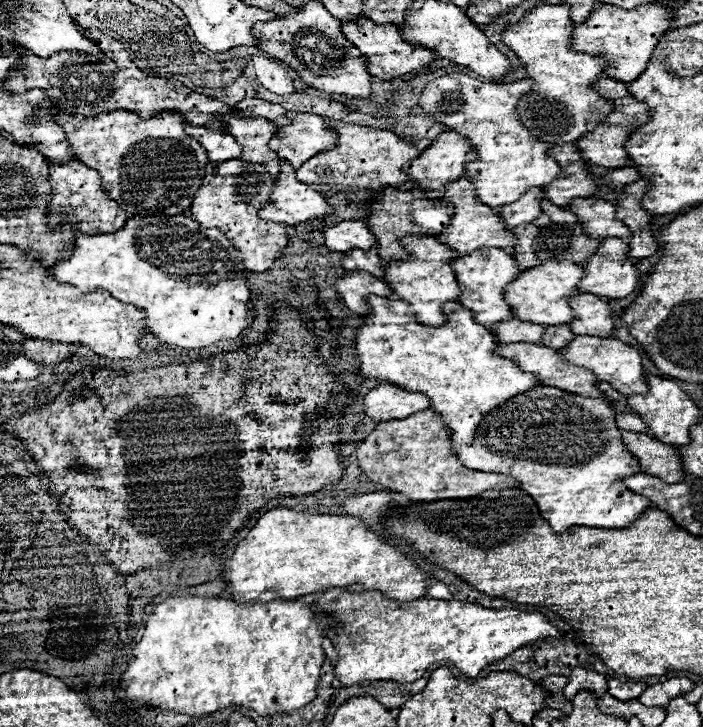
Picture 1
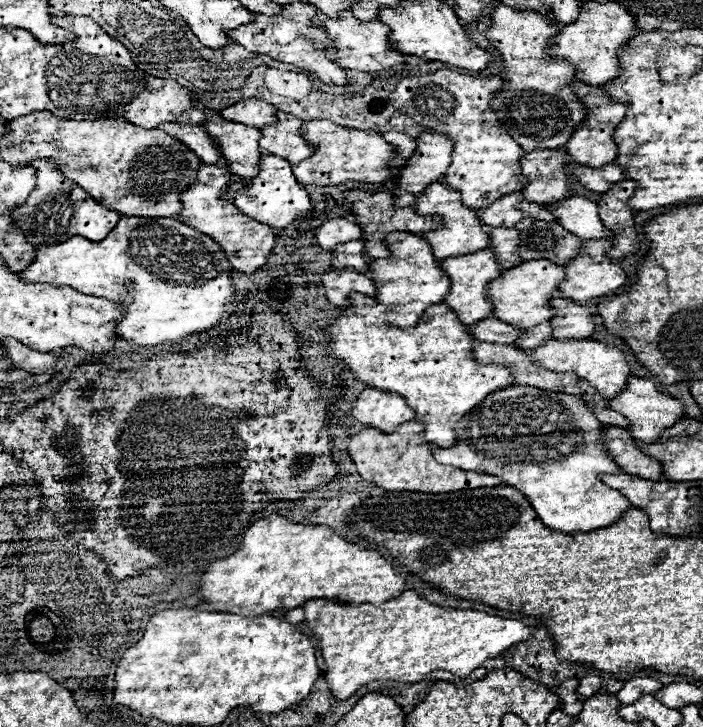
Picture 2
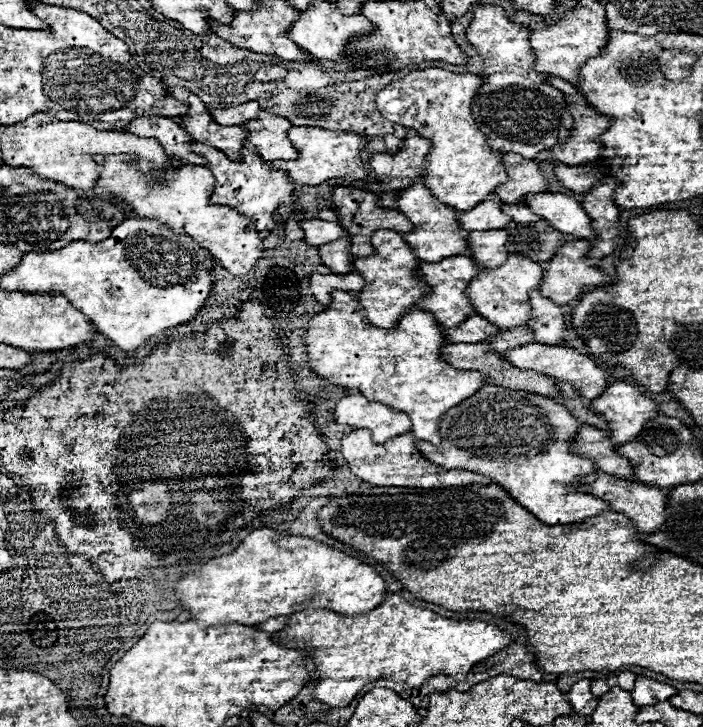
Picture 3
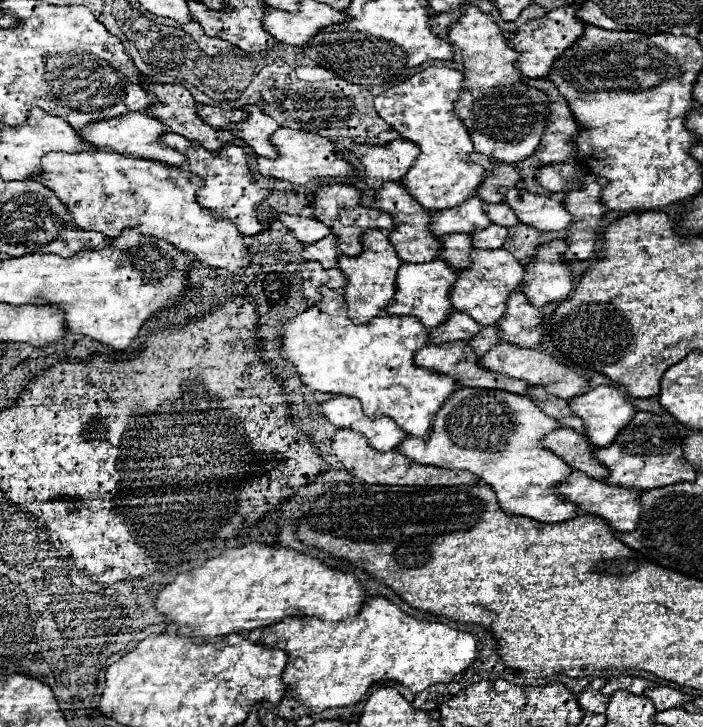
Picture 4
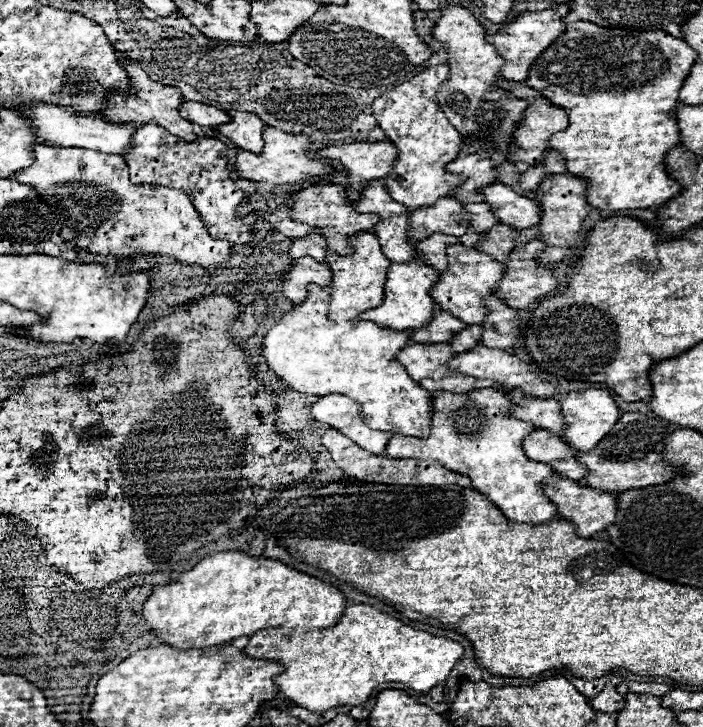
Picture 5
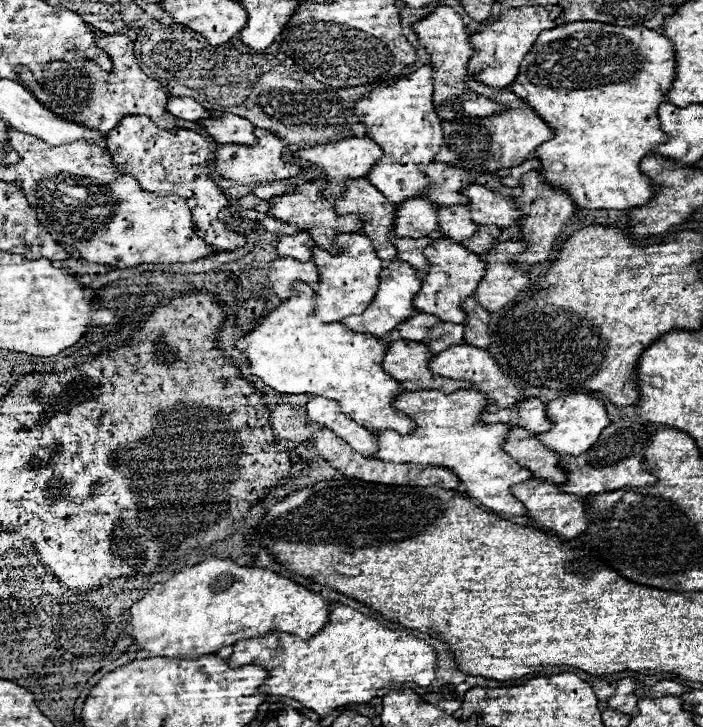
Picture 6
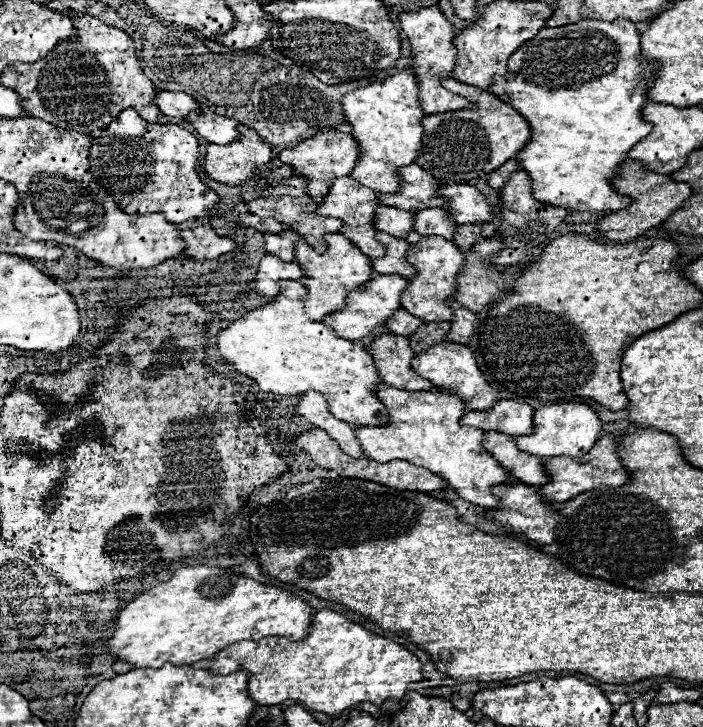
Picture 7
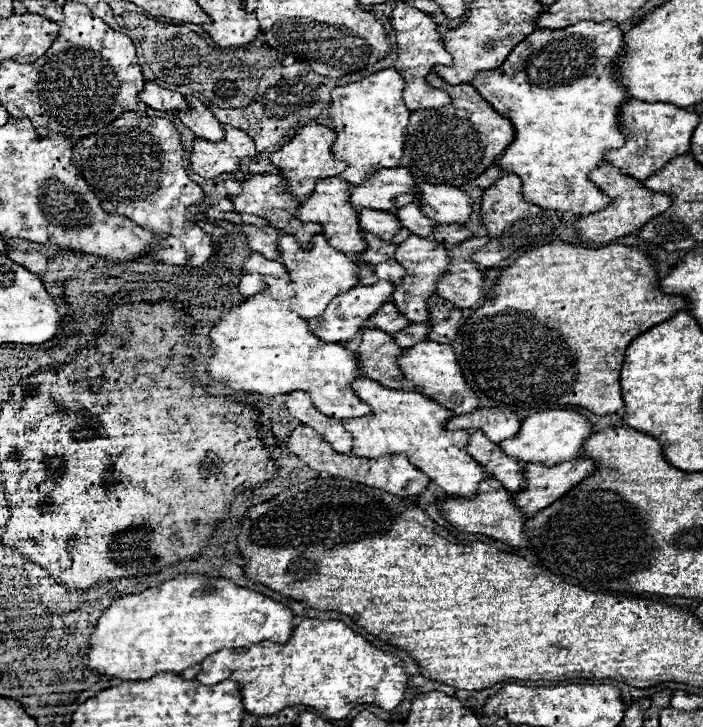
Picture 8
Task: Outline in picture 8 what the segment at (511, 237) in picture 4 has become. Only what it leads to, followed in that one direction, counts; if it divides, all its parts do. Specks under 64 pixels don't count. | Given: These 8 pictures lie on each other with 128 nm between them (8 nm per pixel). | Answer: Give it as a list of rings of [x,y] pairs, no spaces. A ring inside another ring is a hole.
[[[438,224],[436,232],[432,234],[432,238],[436,238],[436,242],[440,244],[460,244],[464,240],[468,240],[472,236],[472,232],[468,228],[464,228],[462,224]]]

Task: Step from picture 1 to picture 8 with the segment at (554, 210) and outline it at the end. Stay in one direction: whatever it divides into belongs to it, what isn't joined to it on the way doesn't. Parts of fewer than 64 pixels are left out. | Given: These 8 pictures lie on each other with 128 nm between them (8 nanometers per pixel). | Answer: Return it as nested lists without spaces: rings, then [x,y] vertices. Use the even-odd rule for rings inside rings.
[[[408,204],[408,208],[400,208],[400,210],[394,210],[394,216],[398,218],[400,226],[402,228],[408,228],[412,234],[416,236],[430,236],[432,230],[434,230],[434,222],[430,218],[426,218],[420,208],[416,204]]]

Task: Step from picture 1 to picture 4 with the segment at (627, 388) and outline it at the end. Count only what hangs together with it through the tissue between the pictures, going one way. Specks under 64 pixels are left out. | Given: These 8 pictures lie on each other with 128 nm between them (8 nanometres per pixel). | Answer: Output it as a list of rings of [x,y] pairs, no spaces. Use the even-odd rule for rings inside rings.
[[[500,344],[500,348],[492,348],[492,352],[486,352],[484,356],[478,356],[478,364],[486,370],[492,370],[496,374],[508,374],[510,378],[518,378],[518,380],[526,380],[530,386],[542,386],[546,392],[570,400],[572,396],[578,396],[582,392],[588,392],[588,380],[583,374],[577,372],[575,366],[567,362],[560,362],[552,354],[542,354],[538,350],[530,350],[530,348],[518,348],[512,344]]]

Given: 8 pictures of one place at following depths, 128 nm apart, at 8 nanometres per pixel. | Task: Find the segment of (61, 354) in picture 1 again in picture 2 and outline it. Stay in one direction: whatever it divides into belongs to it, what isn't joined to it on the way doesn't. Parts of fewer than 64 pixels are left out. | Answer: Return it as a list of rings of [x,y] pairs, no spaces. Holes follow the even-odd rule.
[[[12,338],[2,340],[2,348],[6,350],[6,356],[12,360],[12,366],[16,370],[26,370],[30,374],[48,372],[56,362],[56,354],[30,350],[30,348],[26,348],[24,344],[20,344],[18,340],[12,340]]]

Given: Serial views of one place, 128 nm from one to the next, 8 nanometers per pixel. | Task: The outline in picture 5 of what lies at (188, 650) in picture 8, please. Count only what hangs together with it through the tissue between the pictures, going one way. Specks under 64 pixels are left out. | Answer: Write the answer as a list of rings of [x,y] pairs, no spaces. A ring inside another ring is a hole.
[[[218,552],[202,558],[174,584],[156,586],[142,608],[142,618],[160,644],[172,648],[210,648],[262,628],[328,628],[346,608],[346,598],[334,586],[284,566],[278,560],[252,558],[240,552]]]

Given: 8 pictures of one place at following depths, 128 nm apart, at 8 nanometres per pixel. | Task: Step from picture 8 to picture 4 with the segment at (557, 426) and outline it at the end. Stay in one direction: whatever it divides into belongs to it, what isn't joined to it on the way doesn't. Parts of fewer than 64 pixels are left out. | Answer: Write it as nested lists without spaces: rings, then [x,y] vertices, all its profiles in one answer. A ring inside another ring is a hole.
[[[614,386],[590,388],[574,396],[568,404],[570,410],[584,420],[584,436],[596,448],[608,446],[636,414],[636,408]]]

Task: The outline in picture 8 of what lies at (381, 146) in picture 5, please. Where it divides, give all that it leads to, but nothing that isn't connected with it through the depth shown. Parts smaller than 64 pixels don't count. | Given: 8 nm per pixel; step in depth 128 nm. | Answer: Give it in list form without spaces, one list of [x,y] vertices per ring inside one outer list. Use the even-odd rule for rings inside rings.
[[[308,124],[304,128],[300,128],[292,140],[288,140],[280,150],[272,152],[270,154],[270,160],[272,164],[278,168],[280,176],[284,182],[288,182],[286,186],[286,192],[290,192],[292,196],[298,196],[298,198],[304,198],[308,196],[314,186],[324,180],[324,178],[332,178],[332,176],[338,176],[346,170],[346,164],[336,160],[330,152],[330,146],[334,142],[336,134],[334,130],[326,128],[326,126],[320,126],[320,124]]]

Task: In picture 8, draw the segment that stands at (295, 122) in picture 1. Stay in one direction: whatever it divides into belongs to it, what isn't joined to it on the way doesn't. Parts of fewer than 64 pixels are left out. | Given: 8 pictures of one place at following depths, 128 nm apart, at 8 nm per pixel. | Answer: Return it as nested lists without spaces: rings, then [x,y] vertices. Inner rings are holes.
[[[186,96],[188,100],[188,110],[178,110],[174,112],[176,118],[182,120],[184,126],[188,126],[198,138],[204,140],[212,140],[218,142],[224,138],[224,130],[220,126],[220,122],[214,118],[214,114],[194,96]]]

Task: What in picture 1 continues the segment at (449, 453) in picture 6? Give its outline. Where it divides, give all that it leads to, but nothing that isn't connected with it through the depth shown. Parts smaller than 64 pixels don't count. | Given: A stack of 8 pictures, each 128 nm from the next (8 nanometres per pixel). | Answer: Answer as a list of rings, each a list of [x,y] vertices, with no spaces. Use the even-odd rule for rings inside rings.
[[[548,386],[532,388],[532,392],[520,392],[520,396],[512,396],[508,404],[500,404],[500,408],[488,412],[480,428],[476,428],[474,444],[456,448],[456,456],[466,468],[516,478],[520,488],[534,498],[554,532],[566,532],[572,526],[626,528],[638,514],[648,510],[650,504],[644,496],[636,496],[620,484],[620,478],[638,474],[640,466],[638,460],[624,450],[614,416],[614,408],[600,398],[582,398]]]

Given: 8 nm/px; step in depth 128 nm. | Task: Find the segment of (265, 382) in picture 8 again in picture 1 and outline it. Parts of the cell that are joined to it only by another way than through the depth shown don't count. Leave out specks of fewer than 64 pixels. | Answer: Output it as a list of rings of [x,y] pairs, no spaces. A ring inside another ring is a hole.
[[[368,296],[368,316],[356,334],[356,356],[362,364],[362,372],[374,380],[392,380],[392,384],[400,384],[408,388],[408,392],[424,392],[430,400],[430,408],[440,414],[444,426],[450,430],[452,442],[472,444],[474,430],[482,420],[482,414],[490,412],[492,408],[504,404],[508,398],[526,392],[534,386],[540,386],[538,378],[522,372],[512,360],[496,356],[494,336],[482,324],[472,320],[472,312],[466,310],[462,304],[444,304],[444,316],[448,316],[448,324],[442,326],[424,326],[418,324],[414,318],[412,308],[402,300],[384,300],[380,296]]]

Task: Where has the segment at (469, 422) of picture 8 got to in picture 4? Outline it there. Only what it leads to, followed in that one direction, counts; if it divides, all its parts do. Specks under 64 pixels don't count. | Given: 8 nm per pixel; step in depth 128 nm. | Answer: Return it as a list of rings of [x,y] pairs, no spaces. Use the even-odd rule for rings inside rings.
[[[532,386],[528,390],[528,398],[536,402],[536,406],[546,412],[548,416],[560,420],[562,428],[574,428],[574,430],[582,430],[582,420],[576,418],[572,414],[572,410],[568,408],[568,400],[560,400],[556,396],[550,396],[548,392],[544,392],[542,388],[536,388]]]

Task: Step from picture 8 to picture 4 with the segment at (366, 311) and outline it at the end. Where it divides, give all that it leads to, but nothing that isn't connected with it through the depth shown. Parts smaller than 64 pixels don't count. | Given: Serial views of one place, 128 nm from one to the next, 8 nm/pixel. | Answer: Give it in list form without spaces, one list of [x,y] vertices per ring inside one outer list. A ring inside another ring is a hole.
[[[434,260],[432,264],[402,264],[396,276],[396,296],[380,316],[414,316],[426,328],[434,328],[452,314],[448,292],[454,282],[456,272],[442,260]]]

